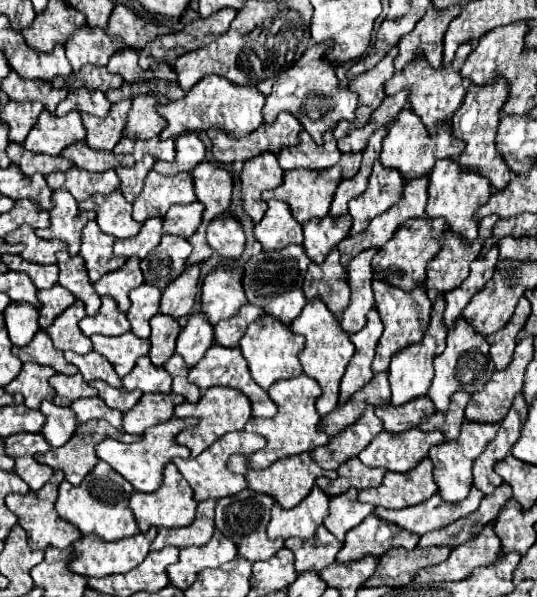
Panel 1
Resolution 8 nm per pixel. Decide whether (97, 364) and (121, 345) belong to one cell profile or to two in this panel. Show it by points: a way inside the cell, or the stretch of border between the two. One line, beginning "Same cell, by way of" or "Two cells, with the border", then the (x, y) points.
Two cells, with the border (93, 350), (106, 357), (115, 368), (117, 375), (122, 378)

